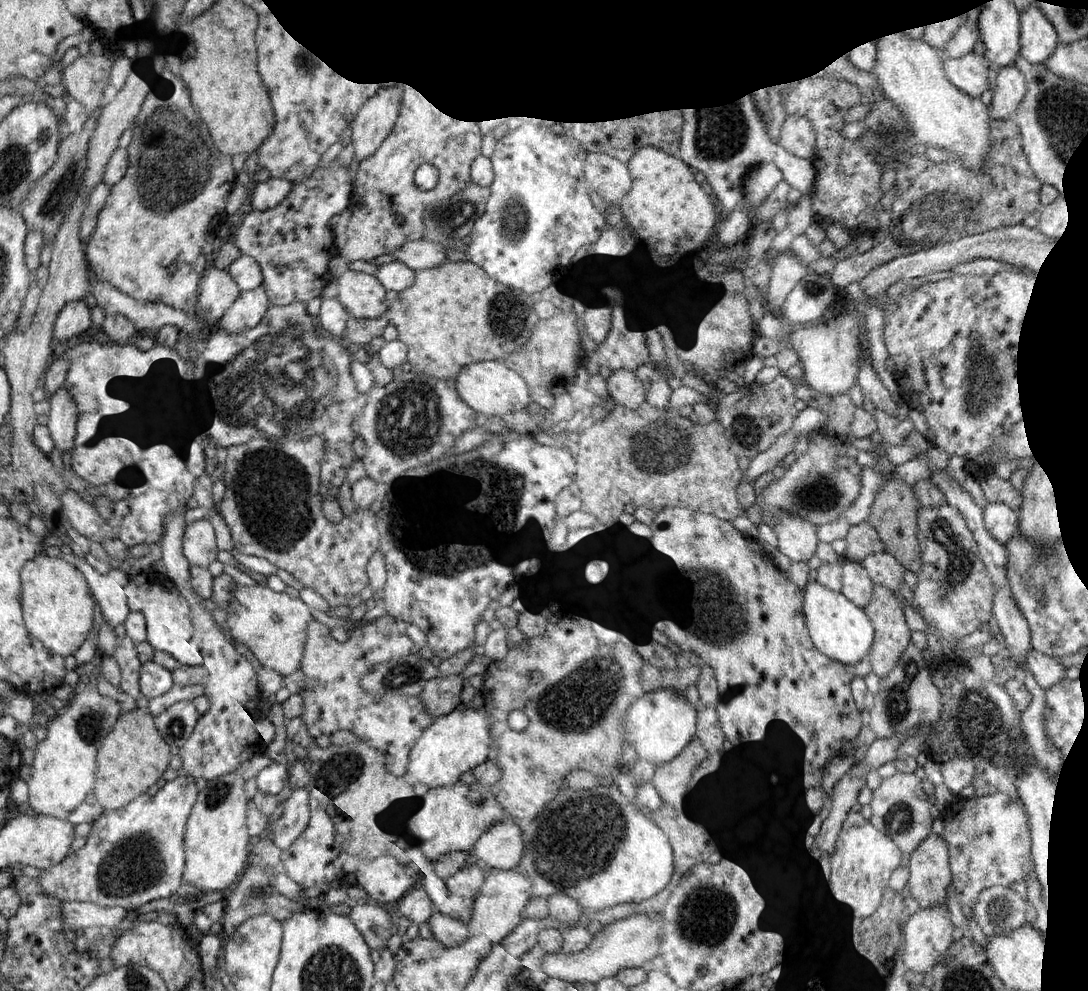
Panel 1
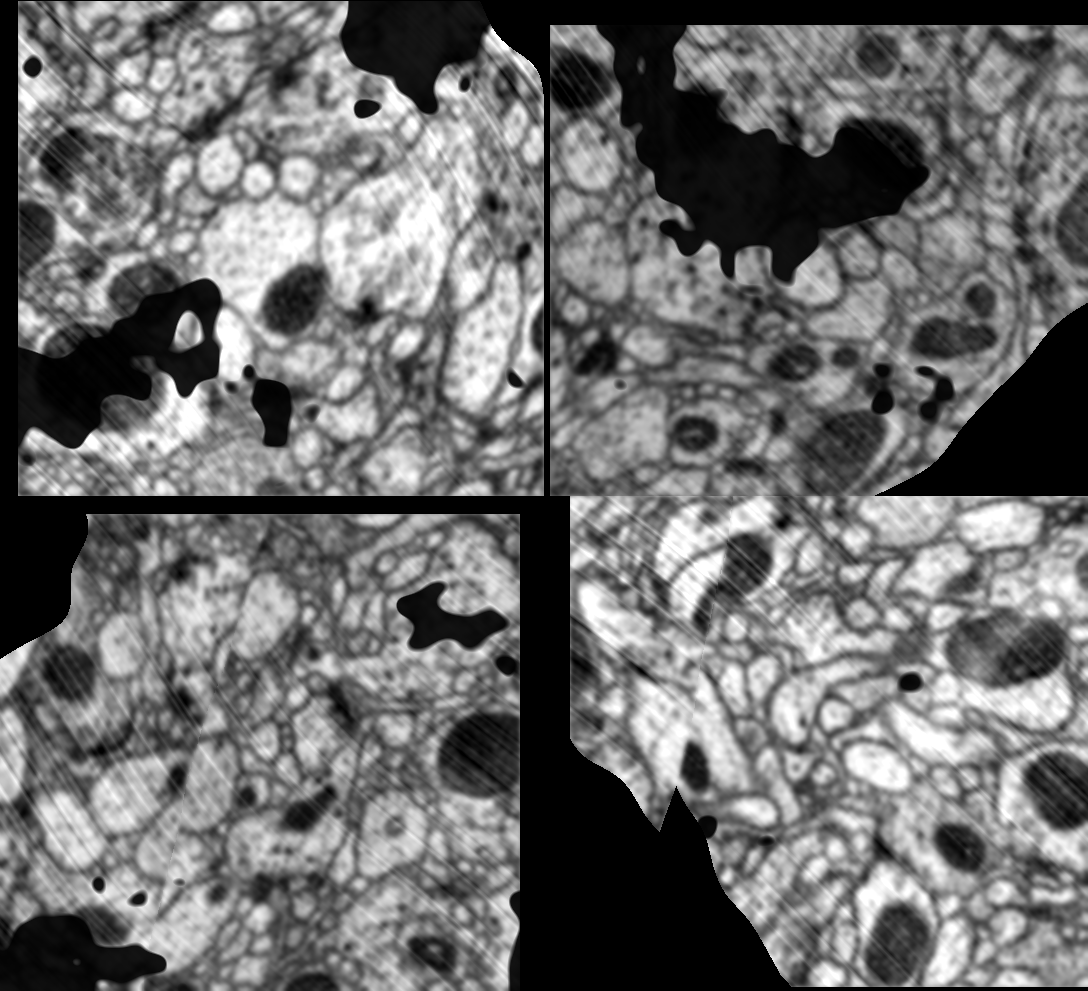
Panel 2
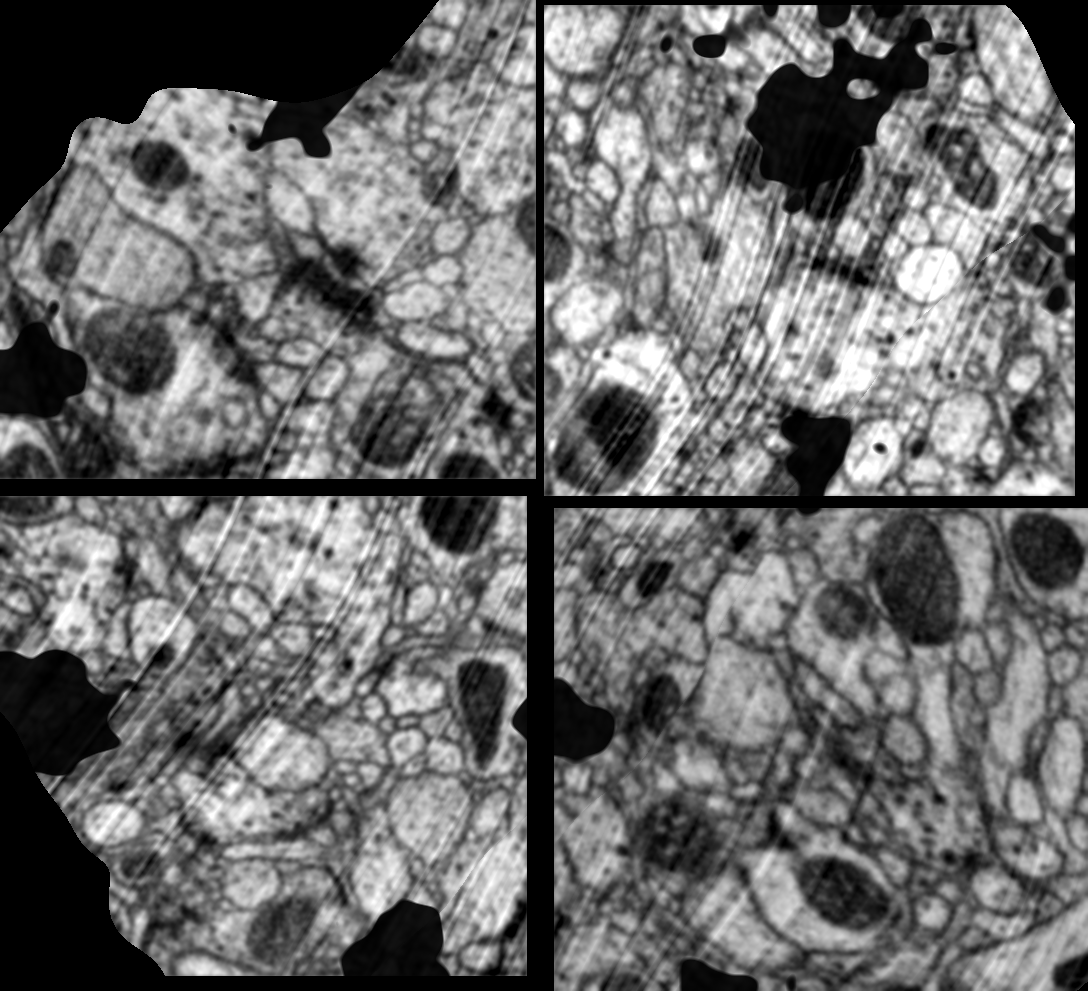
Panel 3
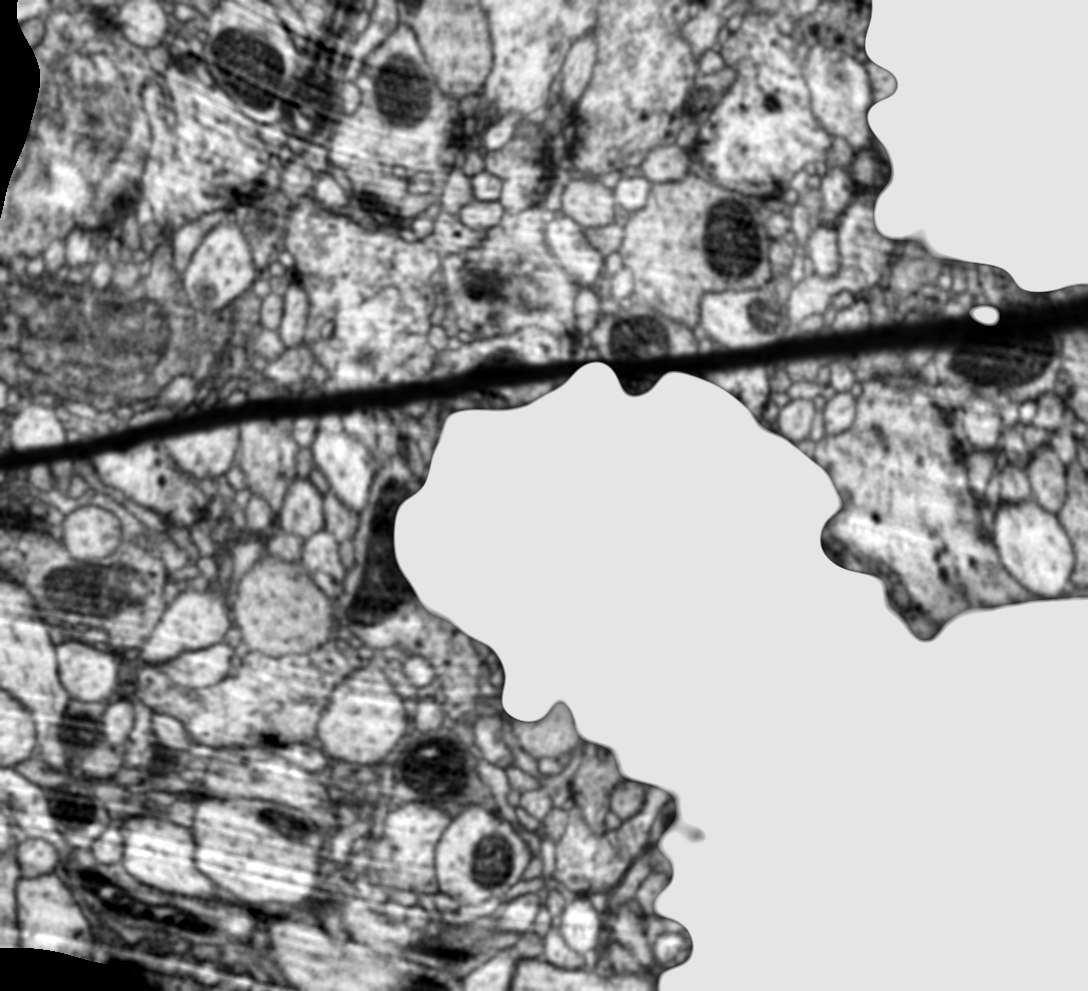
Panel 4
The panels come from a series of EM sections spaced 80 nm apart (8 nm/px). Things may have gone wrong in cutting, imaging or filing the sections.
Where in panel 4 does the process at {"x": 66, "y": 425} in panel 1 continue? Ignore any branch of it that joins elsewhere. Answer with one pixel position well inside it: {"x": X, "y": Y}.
{"x": 296, "y": 304}

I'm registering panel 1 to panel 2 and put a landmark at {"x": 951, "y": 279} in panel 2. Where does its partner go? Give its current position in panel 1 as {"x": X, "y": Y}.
{"x": 911, "y": 539}

